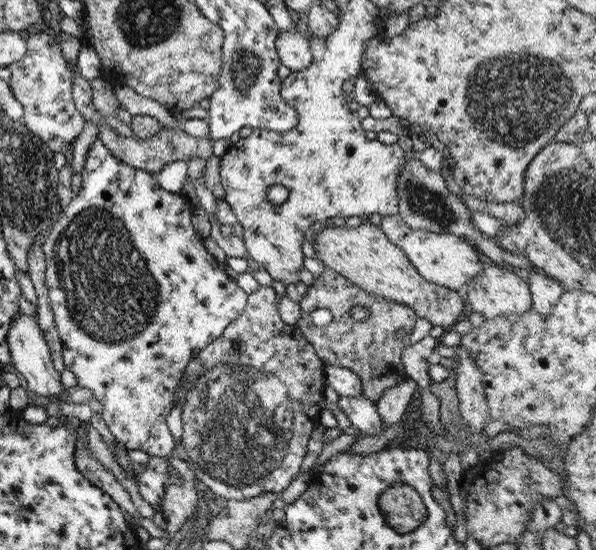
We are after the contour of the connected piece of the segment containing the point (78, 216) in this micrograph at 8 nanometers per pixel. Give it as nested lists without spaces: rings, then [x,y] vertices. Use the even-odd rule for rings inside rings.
[[[98,138],[88,146],[80,176],[81,189],[72,197],[65,210],[60,212],[58,219],[42,241],[46,266],[44,285],[47,289],[47,301],[49,301],[54,328],[61,343],[64,369],[74,374],[77,386],[87,388],[91,392],[92,398],[101,402],[103,406],[100,412],[101,418],[117,446],[127,450],[142,450],[149,456],[169,457],[171,450],[174,450],[174,441],[165,420],[174,406],[176,386],[182,382],[185,365],[189,363],[191,356],[199,353],[213,339],[221,336],[225,326],[241,314],[246,304],[246,295],[239,288],[237,281],[225,273],[223,264],[208,253],[205,239],[195,232],[189,221],[195,206],[181,193],[171,193],[161,189],[157,185],[154,174],[135,169],[121,159],[115,158]]]

